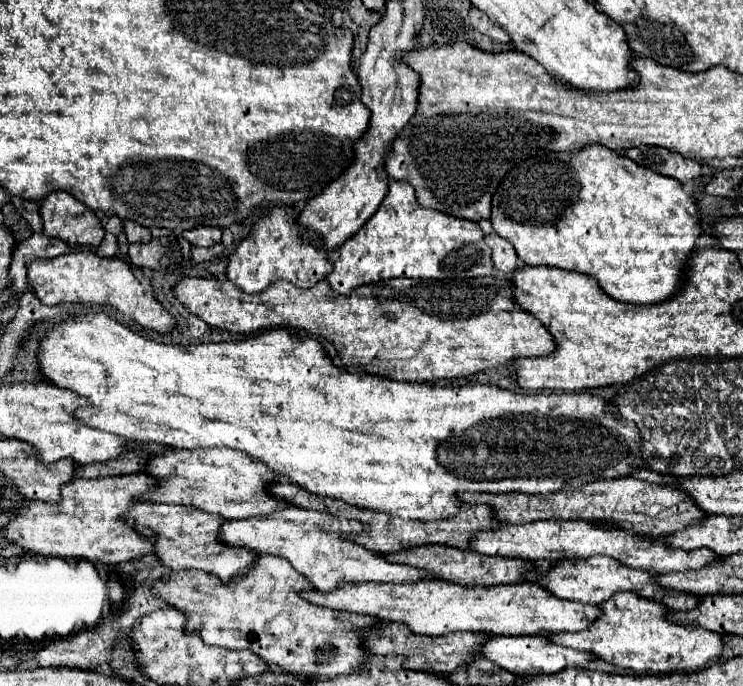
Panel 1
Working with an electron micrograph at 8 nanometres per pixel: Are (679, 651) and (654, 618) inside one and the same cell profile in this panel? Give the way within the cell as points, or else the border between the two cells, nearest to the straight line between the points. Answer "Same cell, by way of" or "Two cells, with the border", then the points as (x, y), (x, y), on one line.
Same cell, by way of (669, 636)

